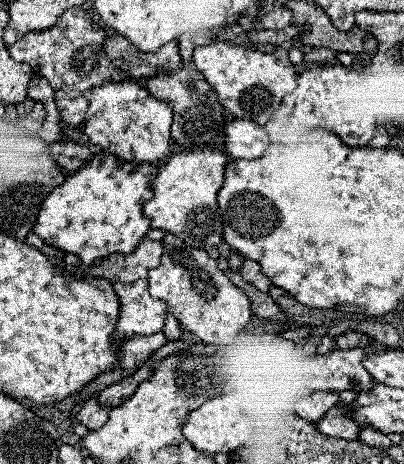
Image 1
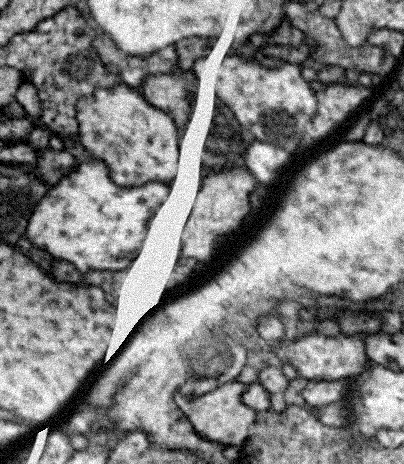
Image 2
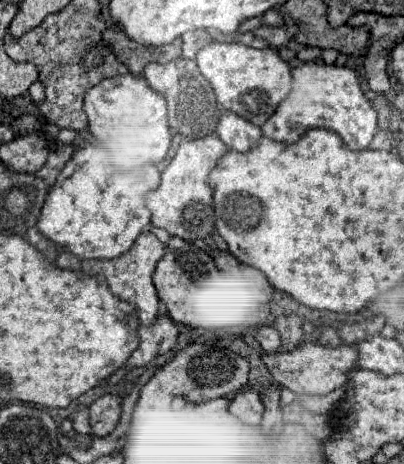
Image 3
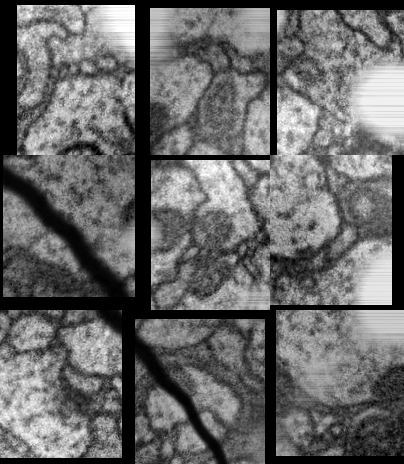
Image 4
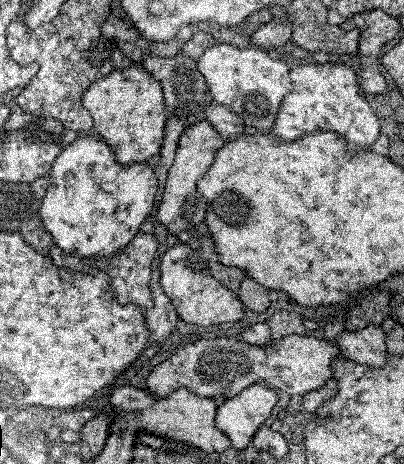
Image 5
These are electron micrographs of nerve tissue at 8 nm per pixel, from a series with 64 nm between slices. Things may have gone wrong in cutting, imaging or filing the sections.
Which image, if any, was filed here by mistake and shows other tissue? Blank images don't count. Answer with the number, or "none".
none

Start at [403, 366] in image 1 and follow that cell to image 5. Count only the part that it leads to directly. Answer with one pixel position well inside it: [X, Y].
[368, 346]

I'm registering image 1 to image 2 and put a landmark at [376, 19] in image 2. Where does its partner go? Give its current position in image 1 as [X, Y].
[360, 2]

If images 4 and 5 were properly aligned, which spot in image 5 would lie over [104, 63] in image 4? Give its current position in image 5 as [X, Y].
[308, 53]

